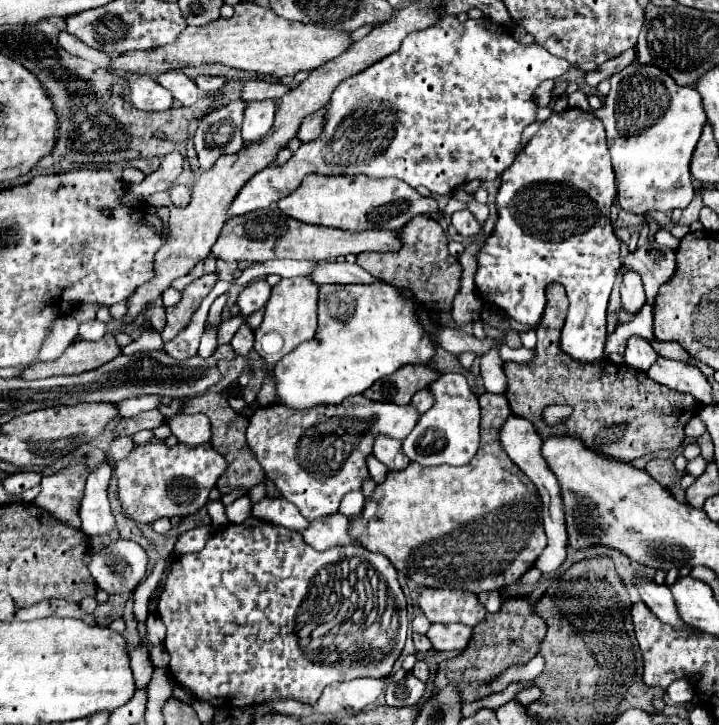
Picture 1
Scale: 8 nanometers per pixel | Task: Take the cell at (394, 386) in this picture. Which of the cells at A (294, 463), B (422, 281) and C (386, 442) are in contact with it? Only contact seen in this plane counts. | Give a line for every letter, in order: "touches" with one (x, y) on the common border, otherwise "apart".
A: touches (385, 401)
B: apart
C: apart

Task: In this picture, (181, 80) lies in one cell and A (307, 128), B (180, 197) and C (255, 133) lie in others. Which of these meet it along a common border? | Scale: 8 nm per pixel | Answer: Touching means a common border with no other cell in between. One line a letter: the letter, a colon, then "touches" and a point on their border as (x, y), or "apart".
A: apart
B: apart
C: apart

